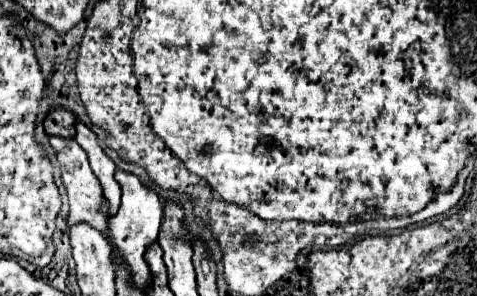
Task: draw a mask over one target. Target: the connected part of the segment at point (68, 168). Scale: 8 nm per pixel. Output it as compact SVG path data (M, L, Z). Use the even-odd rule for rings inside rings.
M49 136L49 144L53 146L55 156L59 160L61 180L63 180L63 186L65 186L67 196L69 196L67 224L73 226L75 222L89 222L91 226L95 226L97 230L101 230L103 226L107 226L107 220L103 218L103 214L99 214L99 198L103 198L103 194L101 194L99 180L95 178L95 174L89 168L87 154L83 154L83 150L81 150L81 146L77 142L71 142L71 140L61 138L61 136Z

